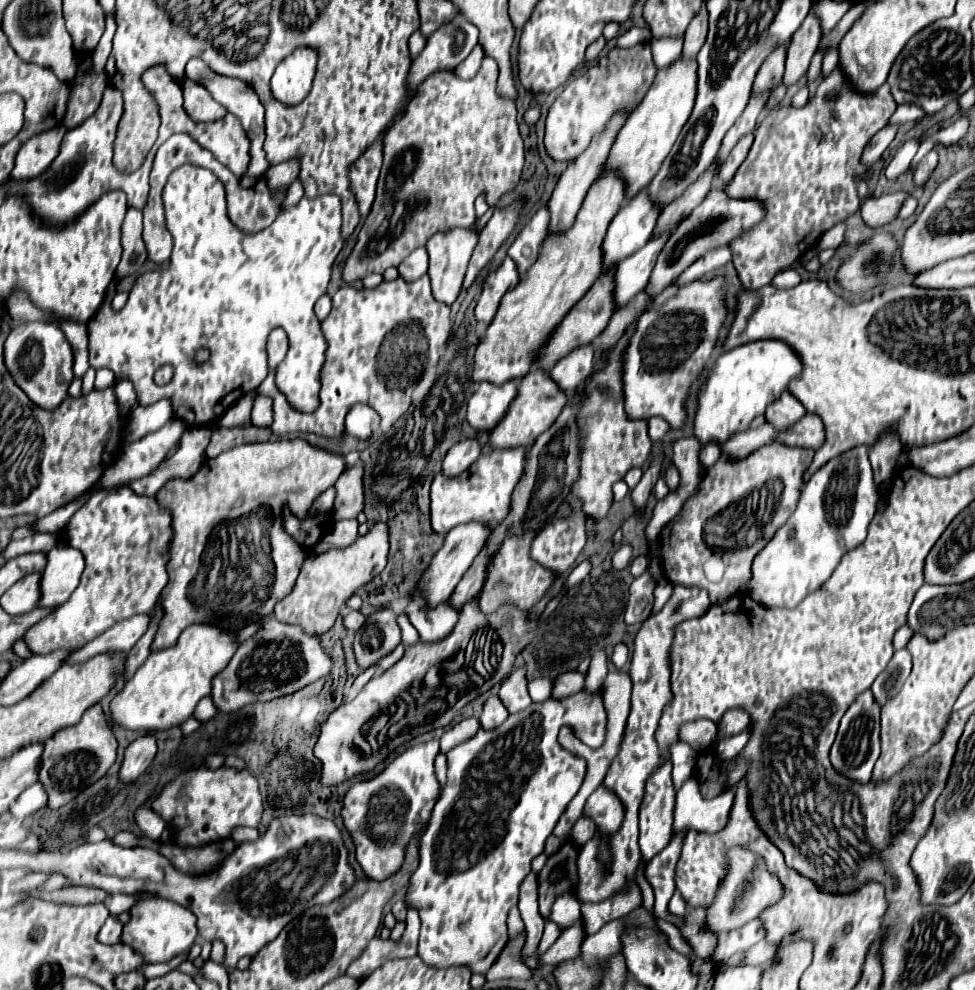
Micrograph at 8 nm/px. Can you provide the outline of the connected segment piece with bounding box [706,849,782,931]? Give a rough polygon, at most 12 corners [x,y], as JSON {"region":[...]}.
{"region":[[732,849],[730,875],[706,911],[730,931],[778,901],[780,881],[758,855]]}

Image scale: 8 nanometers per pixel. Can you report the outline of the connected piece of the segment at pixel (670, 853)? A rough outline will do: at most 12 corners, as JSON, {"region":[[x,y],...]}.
{"region":[[684,833],[646,865],[656,895],[654,915],[682,929],[684,917],[670,915],[676,891],[674,865]]}

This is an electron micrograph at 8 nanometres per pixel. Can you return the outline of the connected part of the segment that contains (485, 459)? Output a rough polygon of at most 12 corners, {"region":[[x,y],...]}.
{"region":[[526,447],[492,451],[460,477],[438,473],[432,529],[504,521]]}

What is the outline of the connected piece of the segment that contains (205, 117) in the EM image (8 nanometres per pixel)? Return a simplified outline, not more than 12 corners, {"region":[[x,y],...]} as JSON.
{"region":[[182,79],[184,109],[194,121],[228,111],[192,79]]}

